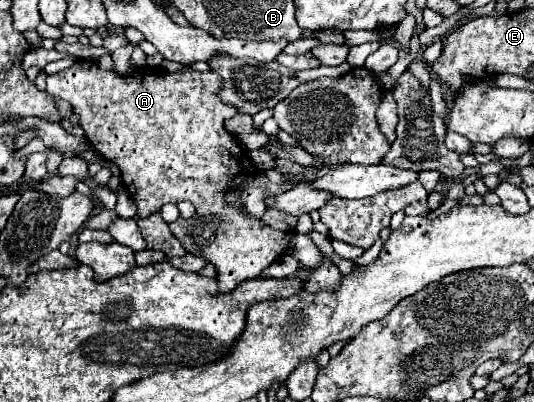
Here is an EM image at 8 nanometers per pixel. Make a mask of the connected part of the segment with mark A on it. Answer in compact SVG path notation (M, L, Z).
M77 60L71 68L49 76L45 88L45 92L55 92L53 96L71 102L73 112L79 114L79 124L85 130L93 150L121 168L121 180L137 204L137 218L151 216L169 202L177 204L181 200L189 200L195 204L195 216L187 220L177 218L173 224L169 224L169 230L189 254L195 254L217 268L219 292L231 292L241 282L259 278L269 264L287 252L289 242L285 232L265 226L261 220L243 210L237 188L241 182L251 180L251 172L225 176L225 170L233 170L235 166L235 150L241 150L235 136L225 130L225 120L239 114L239 110L223 104L217 96L219 90L221 76L211 70L195 72L191 66L185 66L177 72L141 68L129 76L119 76L115 72L101 70L91 60Z

